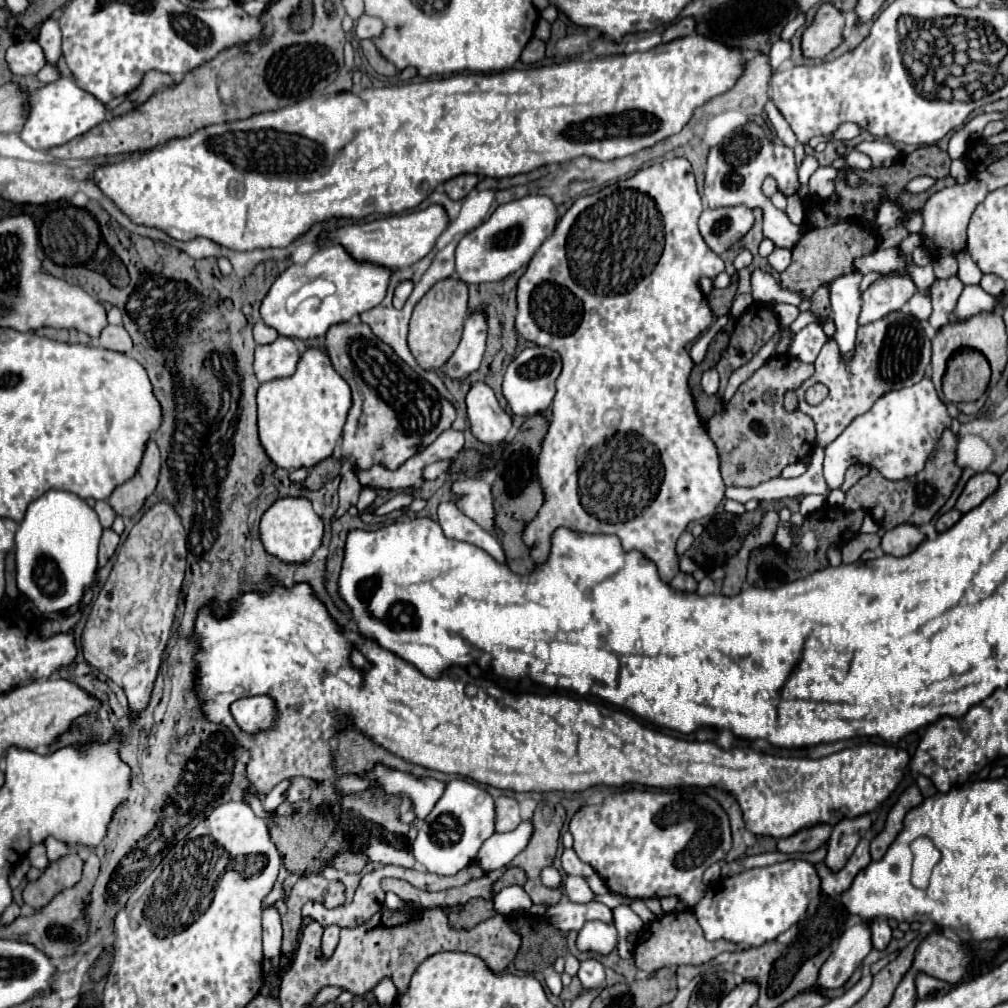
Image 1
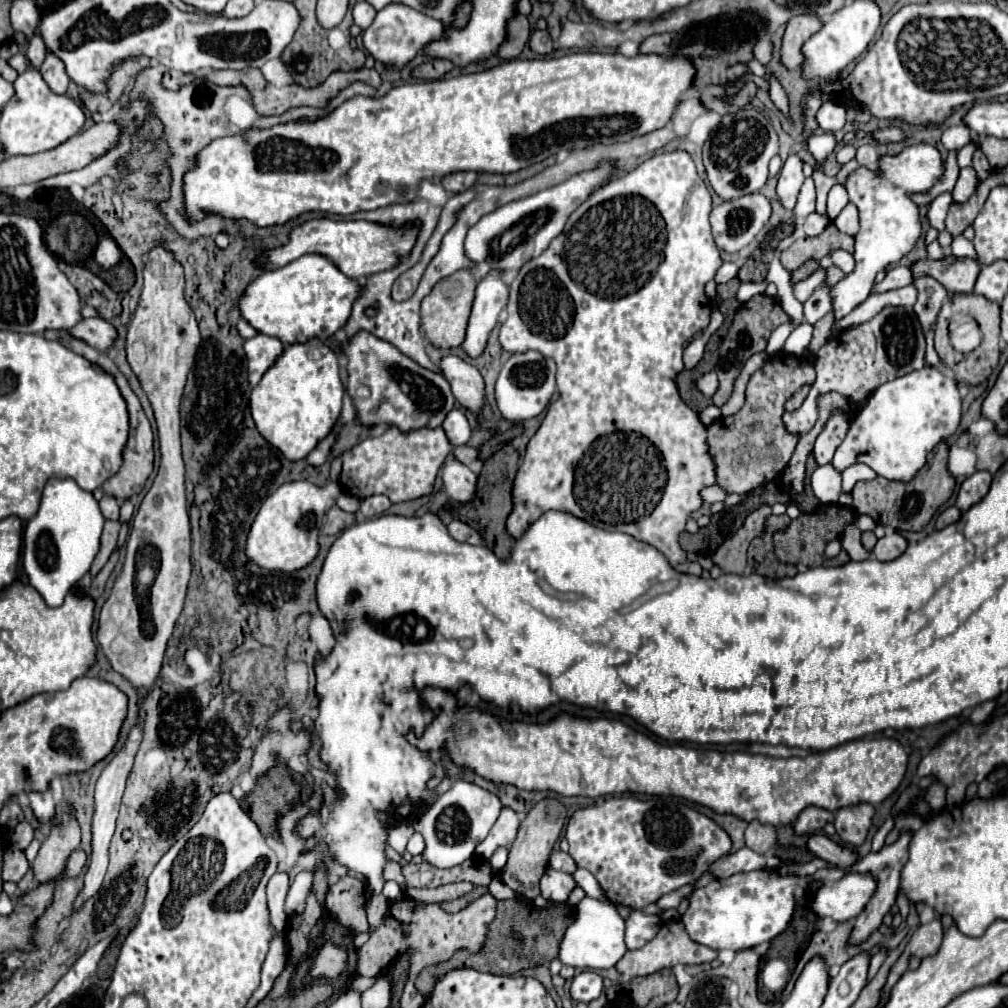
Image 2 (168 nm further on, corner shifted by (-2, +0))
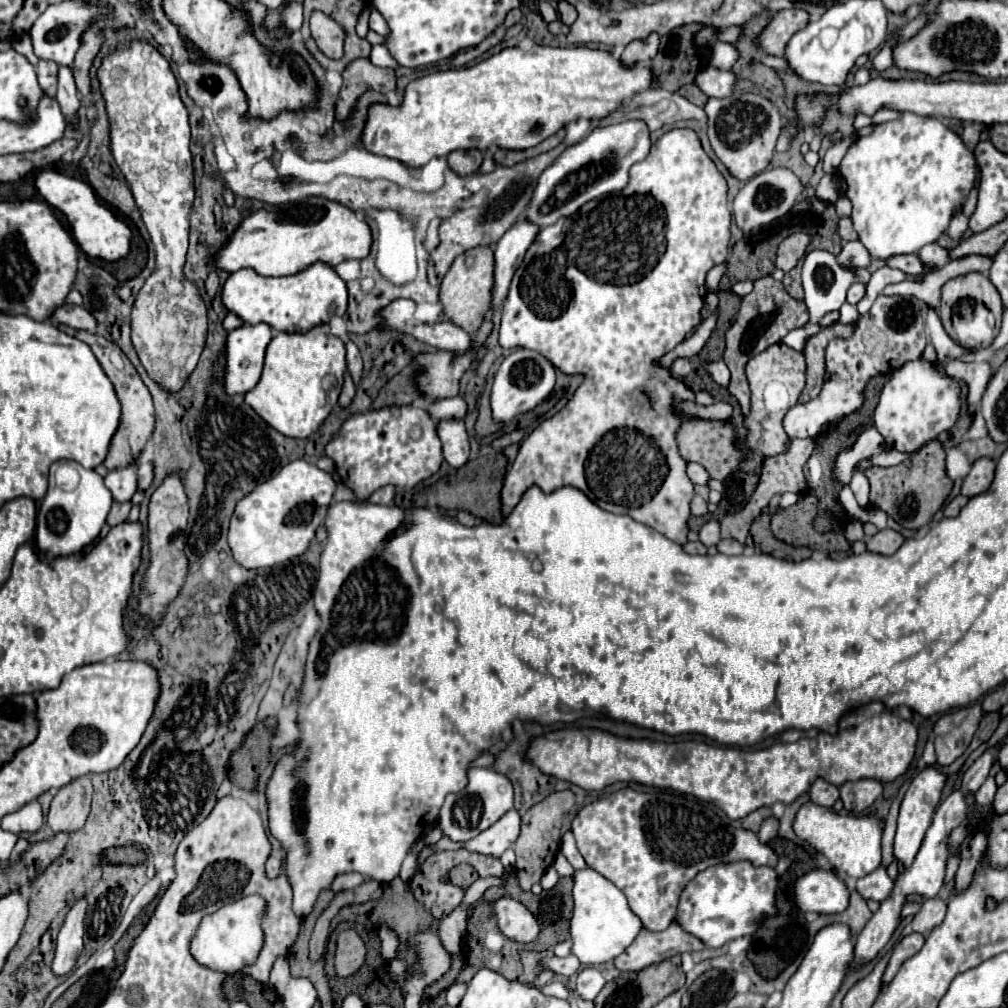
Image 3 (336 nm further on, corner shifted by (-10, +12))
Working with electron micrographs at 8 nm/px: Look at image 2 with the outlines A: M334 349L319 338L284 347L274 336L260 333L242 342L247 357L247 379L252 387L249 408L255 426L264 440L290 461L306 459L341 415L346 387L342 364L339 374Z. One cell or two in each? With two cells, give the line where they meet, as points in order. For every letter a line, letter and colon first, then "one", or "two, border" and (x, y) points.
A: two, border (284, 347), (262, 374), (258, 382), (252, 387)

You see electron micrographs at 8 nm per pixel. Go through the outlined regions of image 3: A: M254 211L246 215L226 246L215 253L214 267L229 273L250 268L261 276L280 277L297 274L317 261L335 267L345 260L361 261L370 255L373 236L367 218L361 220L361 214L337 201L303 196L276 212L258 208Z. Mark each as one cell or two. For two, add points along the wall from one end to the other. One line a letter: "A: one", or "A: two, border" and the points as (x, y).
A: one

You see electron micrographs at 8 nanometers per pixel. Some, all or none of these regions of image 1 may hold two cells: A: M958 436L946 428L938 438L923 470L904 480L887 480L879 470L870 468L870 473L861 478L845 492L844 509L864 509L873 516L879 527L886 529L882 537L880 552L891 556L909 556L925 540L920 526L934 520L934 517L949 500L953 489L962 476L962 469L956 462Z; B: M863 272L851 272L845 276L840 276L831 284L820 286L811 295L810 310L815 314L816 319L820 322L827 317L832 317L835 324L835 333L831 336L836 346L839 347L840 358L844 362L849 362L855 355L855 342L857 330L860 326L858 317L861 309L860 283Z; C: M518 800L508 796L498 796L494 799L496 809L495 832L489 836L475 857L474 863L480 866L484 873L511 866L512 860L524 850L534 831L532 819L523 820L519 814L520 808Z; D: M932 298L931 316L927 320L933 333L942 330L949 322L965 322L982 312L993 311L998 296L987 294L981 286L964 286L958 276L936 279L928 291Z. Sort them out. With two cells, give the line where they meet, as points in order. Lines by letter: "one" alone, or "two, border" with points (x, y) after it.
A: two, border (919, 527), (914, 523), (899, 523), (895, 527), (886, 530)
B: two, border (828, 285), (829, 301), (832, 316)
C: two, border (521, 820), (509, 831), (495, 832)
D: two, border (964, 286), (954, 305), (951, 315), (952, 320)

